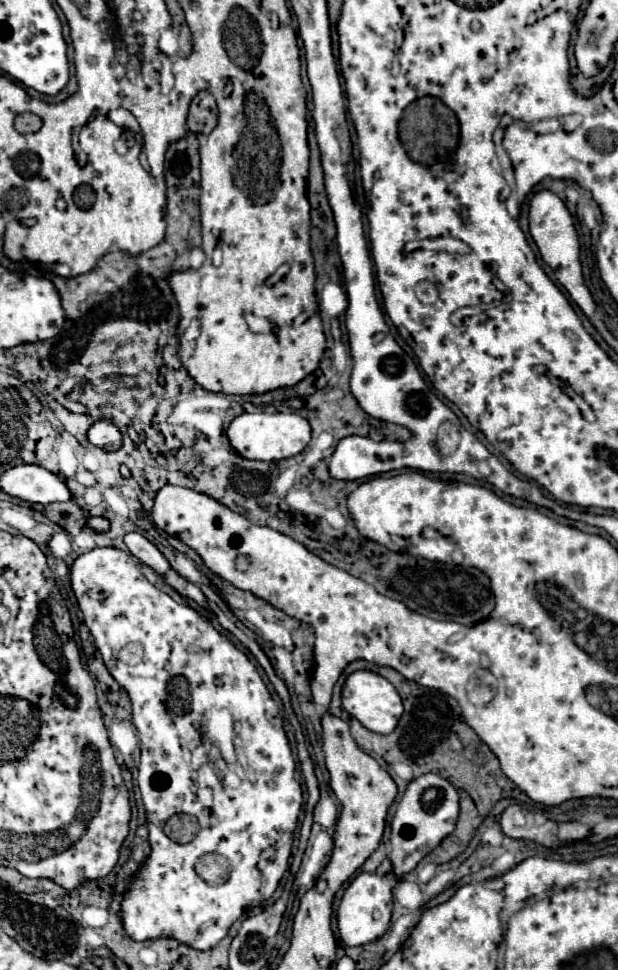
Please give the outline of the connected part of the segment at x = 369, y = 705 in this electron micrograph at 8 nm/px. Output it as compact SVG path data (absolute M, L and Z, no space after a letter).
M357 670L347 676L345 688L347 688L345 692L349 692L349 696L343 696L345 710L353 718L357 718L367 730L377 732L377 734L391 734L395 730L395 726L403 714L403 702L389 680L385 680L383 676L379 676L377 672L371 672L371 670Z

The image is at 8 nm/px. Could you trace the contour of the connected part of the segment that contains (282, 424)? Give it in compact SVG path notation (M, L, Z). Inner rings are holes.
M243 412L241 416L237 416L229 424L227 438L229 438L231 446L235 448L235 452L241 454L243 458L275 462L275 460L291 458L291 456L297 456L299 452L303 452L311 440L311 426L297 412L271 414L266 412L247 414L247 412Z

